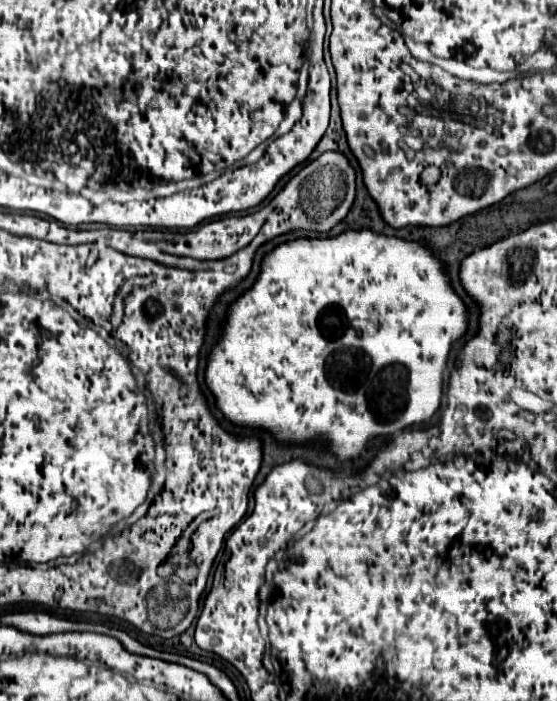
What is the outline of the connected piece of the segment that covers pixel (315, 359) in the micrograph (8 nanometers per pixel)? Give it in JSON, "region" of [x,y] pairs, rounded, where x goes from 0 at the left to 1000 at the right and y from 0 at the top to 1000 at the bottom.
{"region":[[[662,327],[623,330],[598,341],[533,341],[533,344],[508,347],[494,352],[472,369],[469,384],[472,387],[465,389],[458,407],[415,435],[408,458],[400,464],[400,478],[393,484],[393,492],[382,498],[372,518],[372,529],[368,529],[368,541],[390,569],[390,581],[400,586],[400,592],[415,603],[425,603],[436,609],[479,612],[497,626],[519,629],[519,632],[580,623],[587,626],[591,641],[609,655],[634,655],[648,643],[655,643],[662,623],[706,621],[716,612],[724,615],[745,603],[770,601],[781,592],[781,586],[792,578],[792,541],[795,541],[795,526],[806,509],[806,498],[810,498],[810,489],[835,475],[838,441],[831,429],[817,421],[817,415],[806,409],[795,378],[781,369],[777,358],[763,352],[763,347],[741,347],[741,344],[727,344],[713,338],[688,338]]]}

